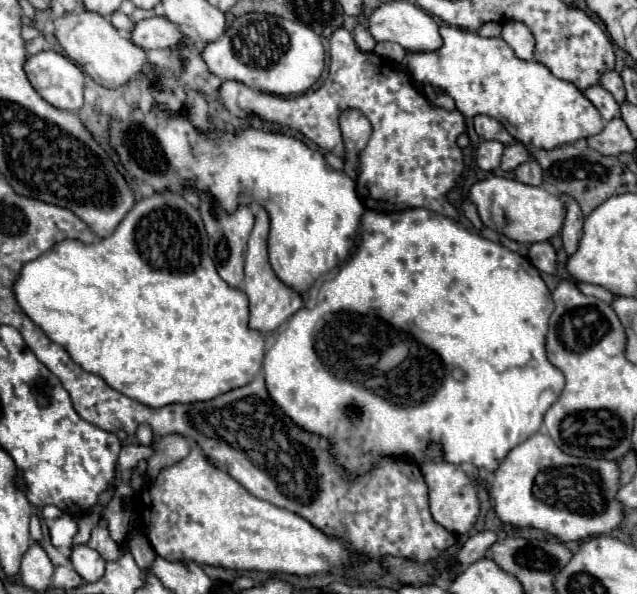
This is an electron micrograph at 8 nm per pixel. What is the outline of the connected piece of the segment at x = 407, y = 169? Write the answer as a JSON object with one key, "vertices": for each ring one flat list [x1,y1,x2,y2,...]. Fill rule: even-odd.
{"vertices":[[346,28,330,37,330,65,324,84,310,94,296,98,278,98,274,94,256,92,236,80,222,82,218,90,220,102,234,116,258,114,266,122,288,124,302,132,320,148,344,156,344,144,338,118,344,108,360,110,372,124,372,136,360,154,358,194,366,208,376,212,398,212,404,208,426,208,448,218,456,218,456,210,446,204,446,192,454,186,462,172,462,150,456,144,458,134,466,132,464,116,454,110,432,108,426,96,414,88,408,72,390,64,374,52,360,52]]}

